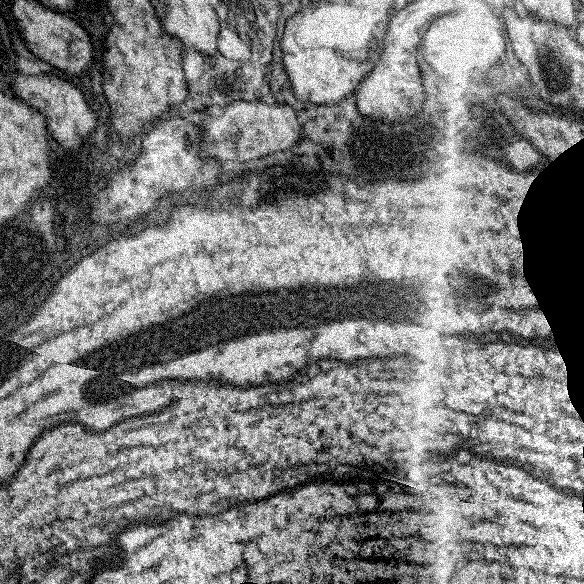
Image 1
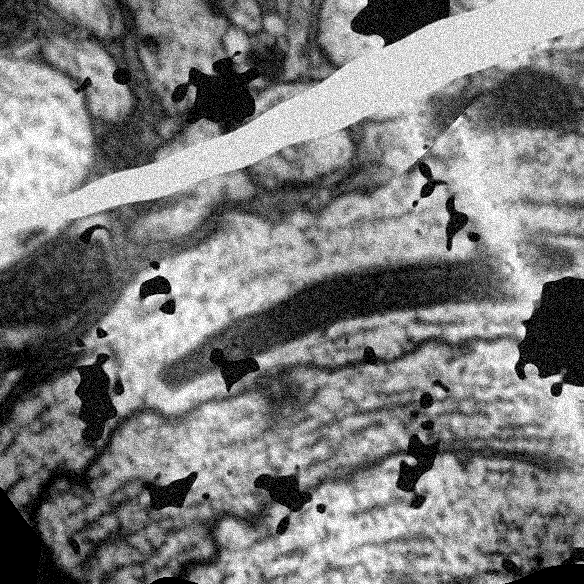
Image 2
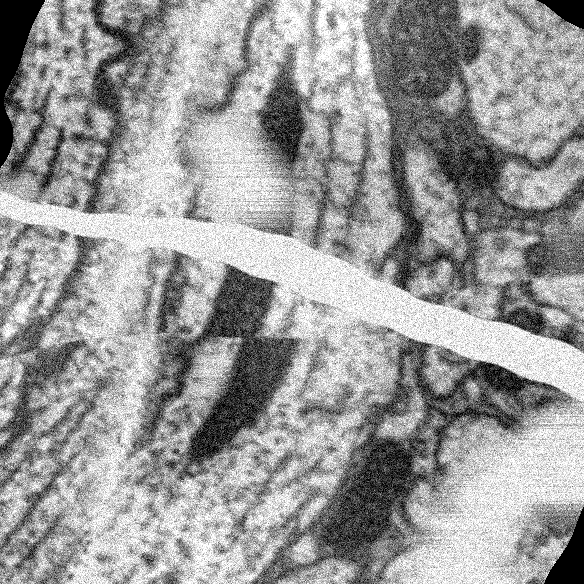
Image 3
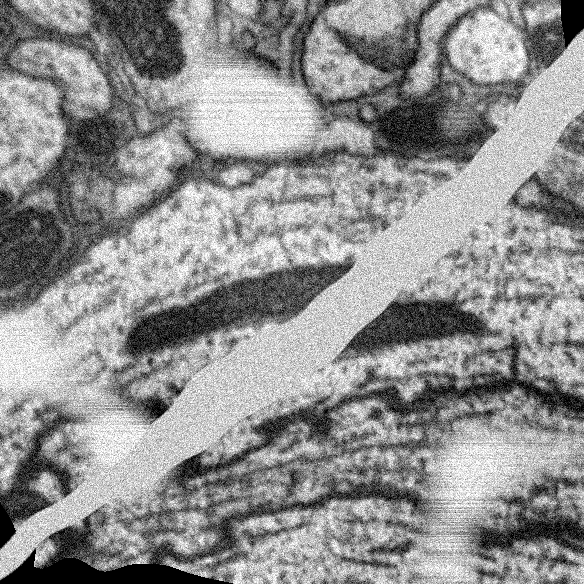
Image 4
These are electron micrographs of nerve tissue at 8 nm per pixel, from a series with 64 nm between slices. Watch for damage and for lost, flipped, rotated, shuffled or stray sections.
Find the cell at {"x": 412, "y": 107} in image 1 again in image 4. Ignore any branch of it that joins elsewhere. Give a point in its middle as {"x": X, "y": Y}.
{"x": 422, "y": 78}

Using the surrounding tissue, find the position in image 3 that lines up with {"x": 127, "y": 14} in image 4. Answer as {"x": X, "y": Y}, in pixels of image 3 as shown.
{"x": 579, "y": 256}

